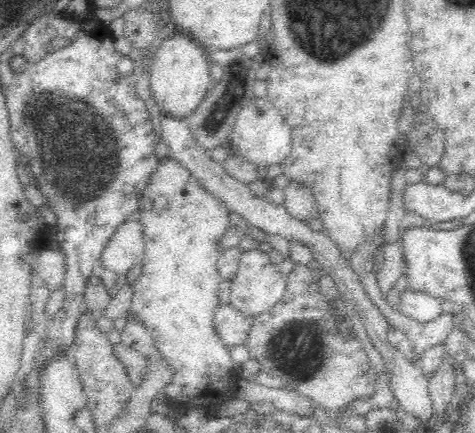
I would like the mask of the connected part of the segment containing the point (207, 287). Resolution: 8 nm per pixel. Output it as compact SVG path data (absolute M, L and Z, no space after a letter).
M171 157L160 161L150 181L135 214L144 224L146 245L141 260L142 273L132 286L130 314L150 333L157 361L169 373L160 392L166 397L170 409L180 416L196 407L211 413L227 400L237 397L238 383L241 379L240 370L230 355L230 346L222 340L213 320L223 298L224 285L217 274L217 239L228 227L229 211L218 199L204 192L193 175Z

